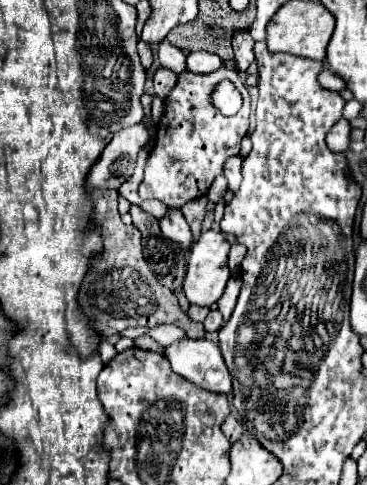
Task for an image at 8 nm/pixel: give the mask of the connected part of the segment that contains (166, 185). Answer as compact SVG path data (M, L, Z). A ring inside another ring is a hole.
M220 67L214 73L206 75L182 71L178 75L178 83L164 99L164 115L158 121L154 149L146 159L146 173L140 185L140 197L144 201L160 199L168 207L182 207L188 201L206 195L212 181L222 175L224 163L240 153L240 141L248 133L248 117L250 95L236 71L228 71L226 67ZM222 79L230 79L244 97L244 105L234 117L224 117L210 103L212 89Z

